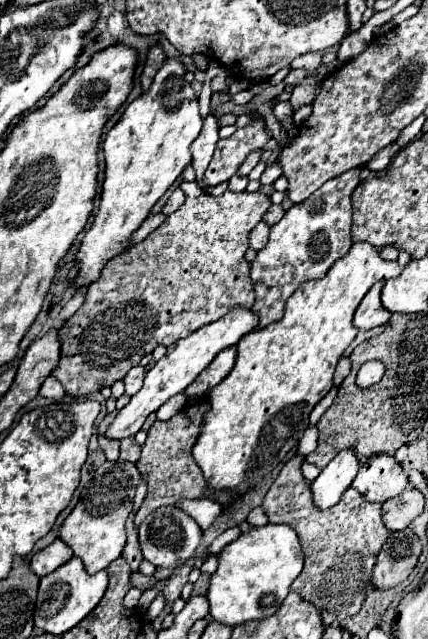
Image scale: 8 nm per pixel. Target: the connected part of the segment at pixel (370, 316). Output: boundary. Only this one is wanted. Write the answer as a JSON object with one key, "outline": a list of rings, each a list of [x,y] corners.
{"outline":[[[374,283],[362,303],[354,313],[354,327],[358,329],[372,329],[378,325],[386,325],[390,319],[390,311],[380,303],[380,289],[382,283]]]}

